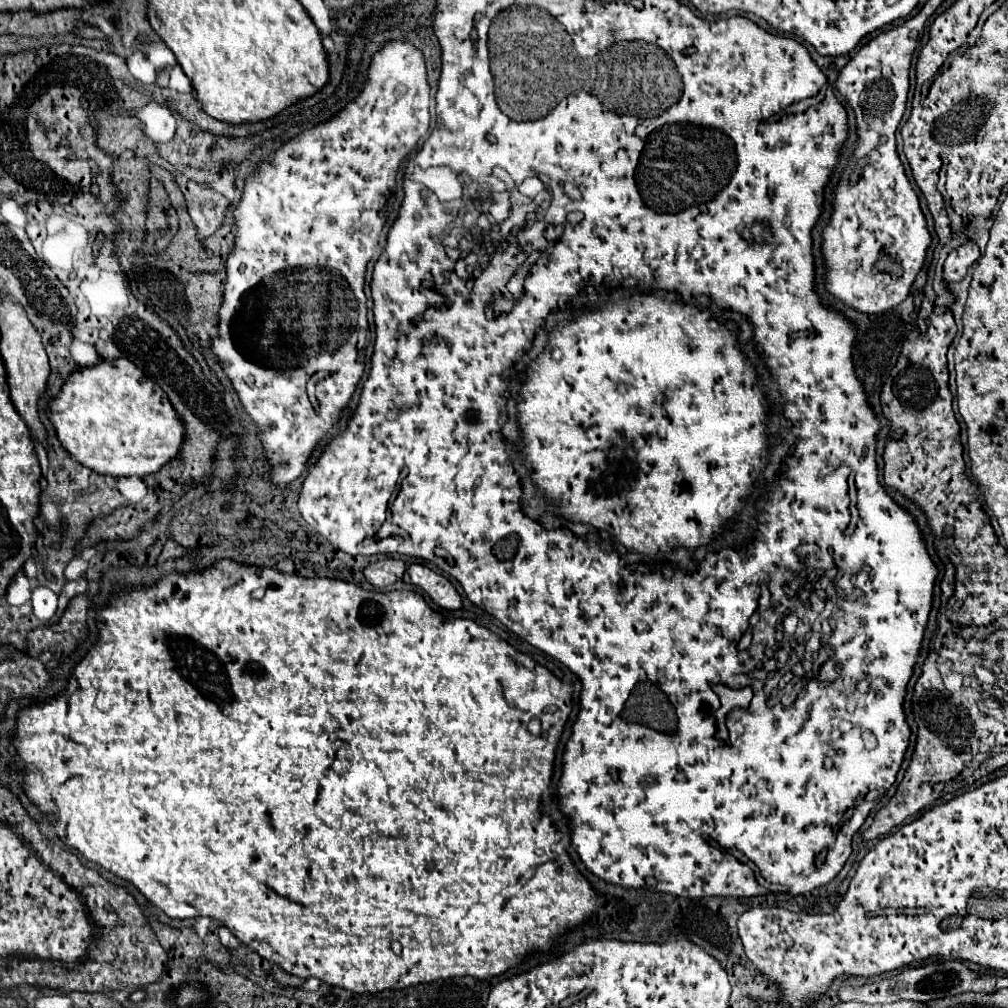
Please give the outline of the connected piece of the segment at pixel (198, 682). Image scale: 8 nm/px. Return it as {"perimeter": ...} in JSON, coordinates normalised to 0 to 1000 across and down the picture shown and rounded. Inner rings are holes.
{"perimeter":[[[222,555],[222,557],[216,557],[216,559],[214,559],[214,561],[212,561],[212,563],[208,563],[208,564],[202,564],[202,566],[200,566],[200,568],[192,568],[192,566],[190,566],[190,568],[169,568],[169,570],[163,570],[163,572],[161,572],[161,574],[159,574],[159,576],[157,576],[157,578],[155,578],[155,580],[151,580],[151,582],[141,582],[141,584],[131,584],[131,586],[127,586],[127,588],[119,588],[119,590],[115,590],[115,592],[111,592],[111,596],[109,596],[109,600],[107,600],[107,602],[105,602],[105,604],[101,604],[101,606],[99,606],[99,608],[97,608],[97,622],[99,622],[99,634],[97,634],[97,638],[95,638],[95,640],[93,640],[93,644],[91,644],[91,646],[89,646],[89,648],[87,648],[87,650],[85,650],[85,654],[83,654],[83,656],[81,656],[81,658],[77,658],[77,660],[75,660],[75,666],[73,666],[73,670],[71,670],[71,672],[69,672],[69,676],[67,676],[67,682],[65,682],[65,684],[63,684],[63,686],[62,686],[62,688],[60,688],[60,691],[58,691],[58,693],[54,693],[54,695],[48,695],[48,697],[40,697],[40,699],[34,699],[34,701],[26,701],[26,703],[22,703],[22,705],[20,705],[20,707],[18,707],[18,719],[16,719],[16,733],[14,733],[14,741],[16,741],[16,745],[18,745],[18,751],[20,751],[20,755],[22,755],[22,767],[24,767],[24,783],[26,783],[26,789],[28,789],[28,791],[30,791],[30,793],[32,793],[32,795],[34,795],[34,797],[36,797],[36,799],[38,799],[38,801],[40,801],[40,805],[46,805],[46,807],[52,807],[52,809],[54,809],[54,813],[56,813],[56,820],[58,820],[58,824],[56,824],[56,826],[58,826],[58,830],[60,830],[60,832],[62,832],[62,834],[63,834],[63,836],[65,836],[65,838],[69,838],[69,840],[73,840],[73,842],[75,842],[75,844],[77,844],[77,846],[79,846],[79,848],[83,848],[83,850],[85,850],[85,852],[87,852],[87,854],[91,854],[91,856],[95,856],[95,858],[99,858],[99,860],[103,860],[103,862],[107,862],[107,864],[111,864],[111,866],[113,866],[113,868],[117,868],[117,870],[121,870],[121,872],[127,872],[127,874],[129,874],[129,876],[131,876],[131,878],[133,878],[133,880],[137,880],[137,884],[139,884],[139,886],[141,886],[141,888],[143,888],[143,890],[145,890],[145,892],[147,892],[147,894],[149,894],[149,896],[151,896],[151,898],[155,898],[155,900],[157,900],[157,902],[161,902],[161,904],[163,904],[163,906],[165,906],[165,908],[167,908],[167,910],[175,910],[175,912],[187,912],[187,910],[190,910],[190,912],[194,912],[194,910],[202,910],[202,908],[204,908],[204,910],[210,910],[210,912],[214,912],[214,914],[216,914],[216,916],[220,916],[220,918],[222,918],[222,920],[226,920],[226,922],[228,922],[228,924],[230,924],[230,926],[232,926],[232,928],[234,928],[234,930],[236,930],[236,932],[238,932],[238,934],[240,934],[240,936],[242,936],[242,938],[246,938],[246,939],[250,939],[250,941],[252,941],[252,943],[254,943],[254,945],[256,945],[256,947],[258,947],[258,949],[262,949],[262,951],[266,951],[266,953],[268,953],[268,955],[272,955],[272,957],[276,957],[276,959],[280,959],[280,961],[282,961],[282,963],[284,963],[284,965],[288,965],[288,967],[294,967],[294,969],[298,969],[298,971],[306,971],[306,969],[313,969],[313,971],[317,971],[317,973],[321,973],[321,975],[325,975],[325,977],[331,977],[331,979],[339,979],[339,981],[343,981],[343,983],[349,983],[349,985],[369,985],[369,987],[371,987],[371,985],[377,985],[377,983],[381,983],[381,981],[401,981],[401,979],[407,979],[407,977],[417,977],[417,975],[431,975],[431,973],[435,973],[435,971],[446,971],[446,969],[462,969],[462,967],[464,967],[464,969],[470,969],[470,971],[488,971],[488,969],[494,969],[494,967],[498,967],[498,965],[502,965],[502,963],[504,963],[504,961],[508,961],[508,959],[514,959],[514,957],[516,957],[516,955],[520,955],[520,951],[522,951],[522,949],[524,949],[524,947],[528,947],[528,945],[544,945],[544,943],[548,943],[548,941],[550,941],[550,939],[554,939],[554,938],[556,938],[556,930],[558,930],[558,928],[562,928],[562,926],[563,926],[563,924],[567,924],[567,922],[571,922],[571,920],[573,920],[573,918],[575,918],[575,916],[581,916],[581,914],[583,914],[583,912],[585,912],[585,910],[587,910],[587,908],[591,908],[591,906],[593,906],[593,904],[595,904],[595,902],[597,902],[597,900],[599,900],[599,898],[601,898],[601,888],[595,888],[595,886],[591,886],[591,882],[589,882],[589,880],[587,880],[587,878],[585,878],[585,874],[583,874],[583,872],[581,872],[581,870],[579,870],[579,868],[577,868],[577,866],[575,866],[575,864],[573,864],[573,860],[571,860],[571,858],[569,858],[569,856],[567,856],[567,852],[565,852],[565,846],[563,846],[563,842],[565,842],[565,830],[563,830],[563,832],[560,832],[560,826],[558,826],[558,822],[556,822],[556,811],[558,811],[558,807],[554,807],[554,809],[542,809],[542,807],[540,807],[540,805],[538,805],[538,799],[540,799],[540,797],[546,797],[546,795],[550,795],[550,789],[548,789],[548,785],[546,785],[546,775],[548,775],[548,769],[550,769],[550,751],[552,751],[552,741],[554,741],[554,735],[556,735],[556,731],[558,731],[558,725],[560,725],[560,719],[562,719],[562,717],[563,717],[563,713],[565,713],[565,707],[567,707],[567,686],[569,686],[569,682],[567,682],[567,680],[563,680],[563,678],[560,678],[560,676],[556,676],[556,674],[554,674],[554,672],[550,672],[550,670],[548,670],[548,668],[546,668],[546,666],[544,666],[544,664],[542,664],[542,662],[538,662],[538,660],[534,660],[534,658],[532,658],[532,656],[530,656],[530,654],[526,654],[526,652],[524,652],[524,650],[520,650],[520,648],[516,648],[516,646],[512,646],[512,644],[510,644],[510,642],[508,642],[508,640],[504,640],[504,638],[502,638],[502,636],[498,636],[498,634],[496,634],[496,632],[494,632],[494,630],[490,630],[490,628],[488,628],[488,626],[486,626],[486,624],[482,624],[482,622],[476,622],[476,620],[472,620],[472,618],[470,618],[470,616],[468,616],[468,614],[458,614],[458,612],[444,612],[444,610],[438,610],[438,608],[435,608],[435,606],[431,606],[431,604],[427,604],[427,602],[425,602],[425,600],[423,600],[423,596],[421,596],[421,594],[419,594],[419,590],[417,590],[417,588],[413,588],[413,586],[385,586],[385,588],[375,588],[375,586],[363,586],[363,584],[359,584],[359,582],[355,582],[355,580],[351,580],[351,578],[343,578],[343,576],[337,576],[337,574],[300,574],[300,572],[294,572],[294,570],[284,570],[284,568],[276,568],[276,566],[272,566],[272,564],[264,564],[264,563],[244,563],[244,561],[238,561],[238,559],[230,559],[230,557],[226,557],[226,555]],[[528,713],[534,713],[534,715],[536,715],[536,717],[538,717],[538,725],[536,725],[536,729],[528,729],[528,727],[526,727],[526,725],[524,725],[524,717],[526,717],[526,715],[528,715]],[[389,934],[395,934],[395,936],[397,936],[397,938],[399,938],[399,943],[397,943],[397,947],[393,947],[393,945],[391,945],[391,943],[389,943]]]}

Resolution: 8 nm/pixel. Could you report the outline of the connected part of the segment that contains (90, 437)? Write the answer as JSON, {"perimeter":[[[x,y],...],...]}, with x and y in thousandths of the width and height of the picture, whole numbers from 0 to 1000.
{"perimeter":[[[125,354],[75,366],[65,376],[60,392],[52,396],[48,414],[56,424],[62,443],[65,443],[75,457],[99,471],[111,471],[115,475],[131,471],[145,473],[159,467],[169,455],[173,455],[173,451],[177,451],[177,443],[181,443],[181,432],[185,428],[173,408],[173,402],[165,396],[165,390]]]}

